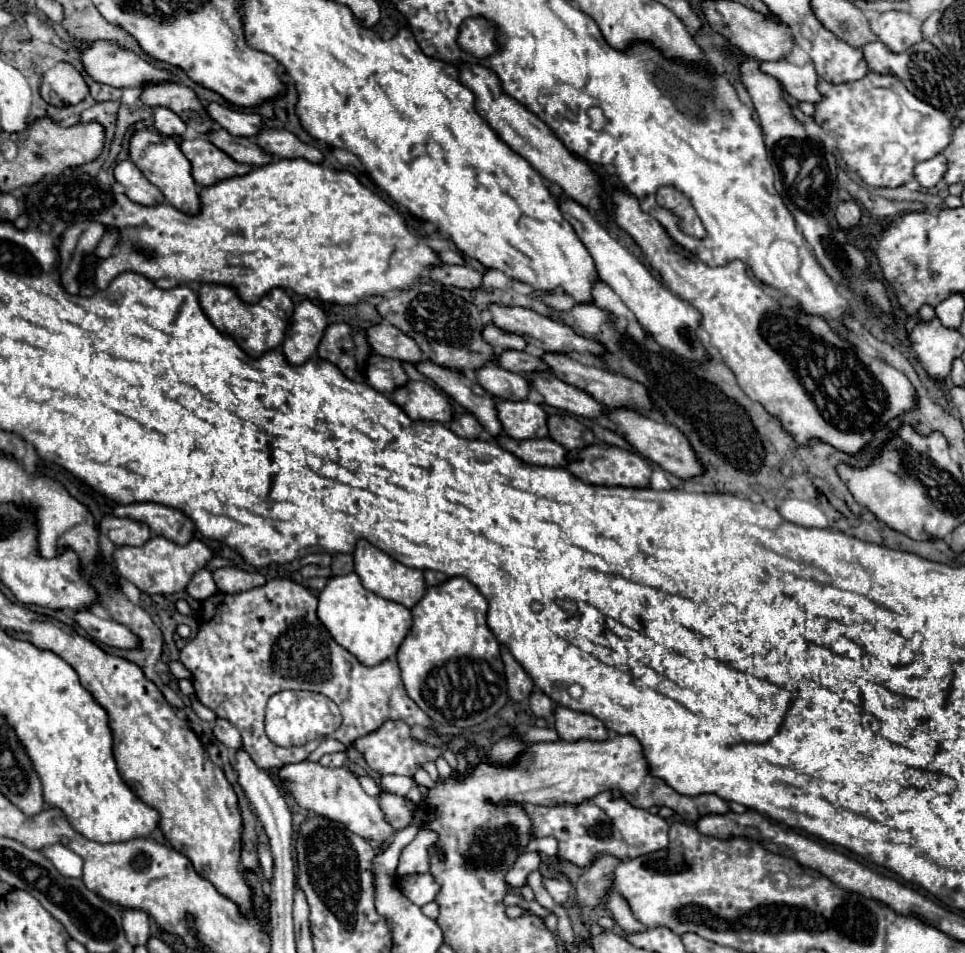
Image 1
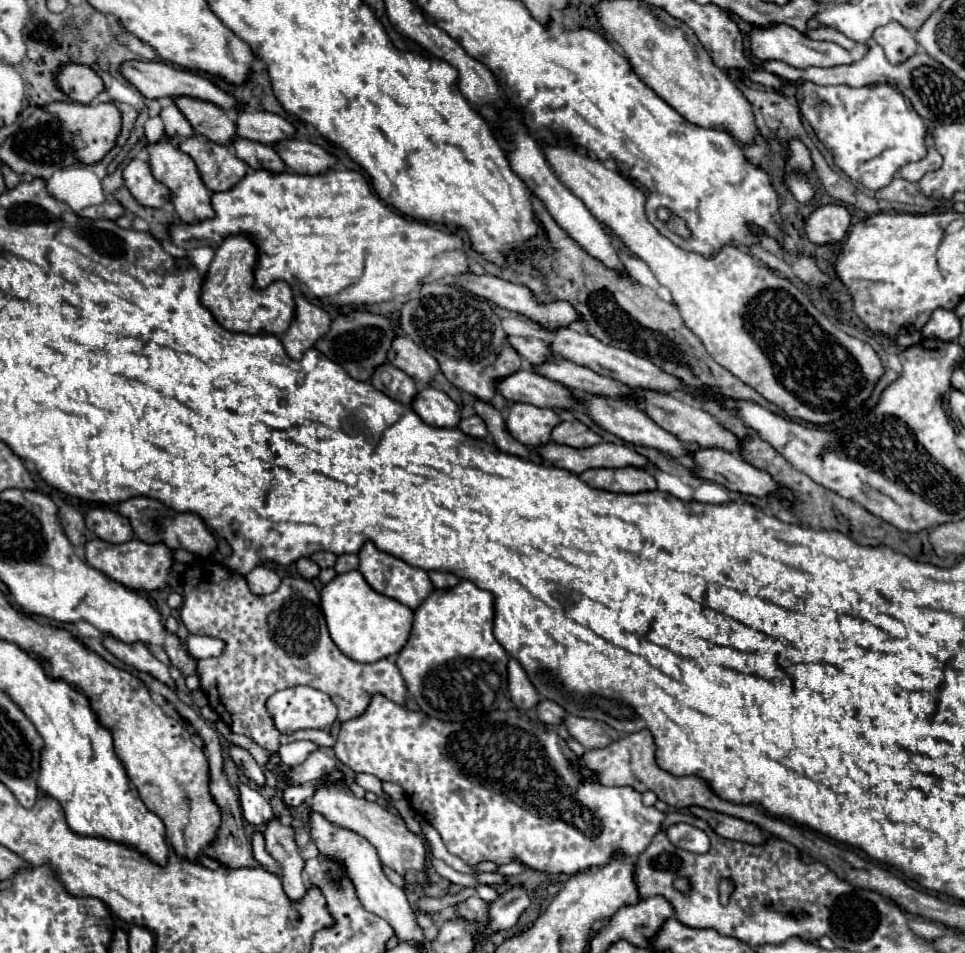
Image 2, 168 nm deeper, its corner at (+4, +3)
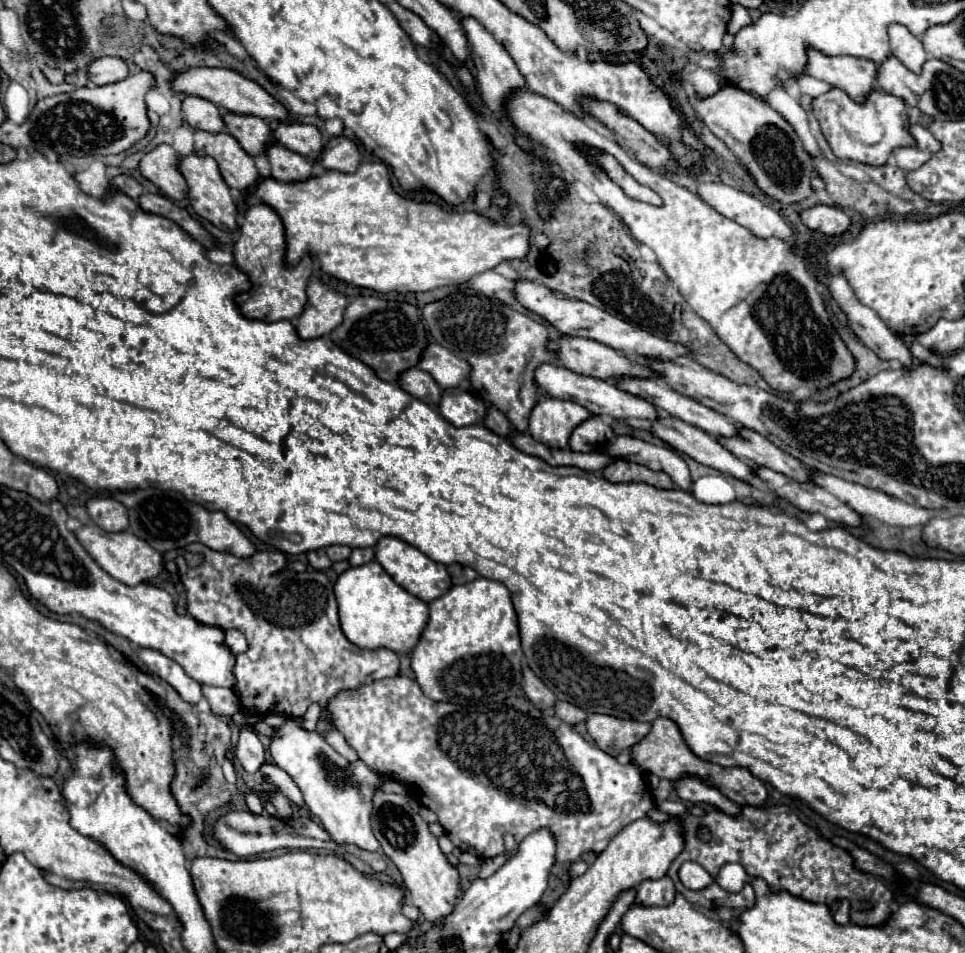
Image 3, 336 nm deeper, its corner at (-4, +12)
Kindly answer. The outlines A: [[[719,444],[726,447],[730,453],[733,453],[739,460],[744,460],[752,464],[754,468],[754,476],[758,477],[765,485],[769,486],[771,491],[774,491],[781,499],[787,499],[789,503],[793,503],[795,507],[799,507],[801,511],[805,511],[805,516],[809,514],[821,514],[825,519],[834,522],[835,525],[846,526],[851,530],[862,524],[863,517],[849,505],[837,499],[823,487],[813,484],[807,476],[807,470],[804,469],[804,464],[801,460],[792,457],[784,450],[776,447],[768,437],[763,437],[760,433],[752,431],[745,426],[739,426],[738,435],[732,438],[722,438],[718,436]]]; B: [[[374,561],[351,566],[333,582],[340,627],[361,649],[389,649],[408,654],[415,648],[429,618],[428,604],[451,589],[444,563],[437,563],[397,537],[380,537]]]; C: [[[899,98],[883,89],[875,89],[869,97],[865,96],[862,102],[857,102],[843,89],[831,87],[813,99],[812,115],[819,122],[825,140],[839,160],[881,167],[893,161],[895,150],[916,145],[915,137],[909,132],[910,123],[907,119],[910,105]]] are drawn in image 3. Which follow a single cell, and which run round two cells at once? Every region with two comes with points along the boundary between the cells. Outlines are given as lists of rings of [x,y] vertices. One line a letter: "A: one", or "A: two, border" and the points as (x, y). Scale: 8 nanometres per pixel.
A: two, border (752, 464), (766, 466), (799, 481), (810, 482)
B: two, border (374, 561), (396, 582), (427, 604)
C: one

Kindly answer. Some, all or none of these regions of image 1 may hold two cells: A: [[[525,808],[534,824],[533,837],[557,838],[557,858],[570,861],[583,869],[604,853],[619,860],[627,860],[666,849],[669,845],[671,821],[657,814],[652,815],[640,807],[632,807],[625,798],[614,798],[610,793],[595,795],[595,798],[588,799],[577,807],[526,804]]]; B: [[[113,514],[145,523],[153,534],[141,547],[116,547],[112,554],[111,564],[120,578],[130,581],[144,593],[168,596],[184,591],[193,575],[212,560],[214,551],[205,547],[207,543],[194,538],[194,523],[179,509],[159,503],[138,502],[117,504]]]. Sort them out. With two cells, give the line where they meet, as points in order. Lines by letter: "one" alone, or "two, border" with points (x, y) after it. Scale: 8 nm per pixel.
A: one
B: two, border (153, 535), (164, 536), (179, 544), (183, 544), (193, 538)

